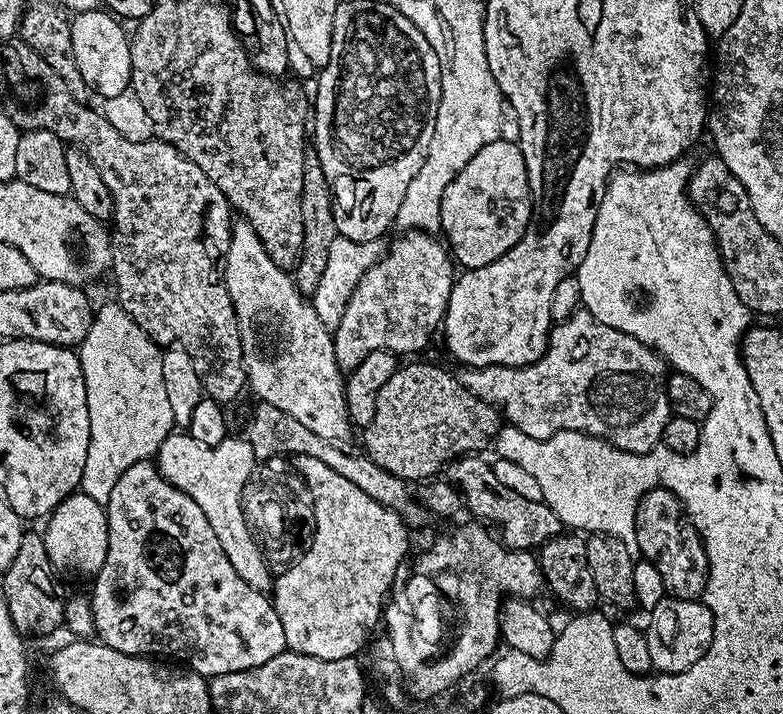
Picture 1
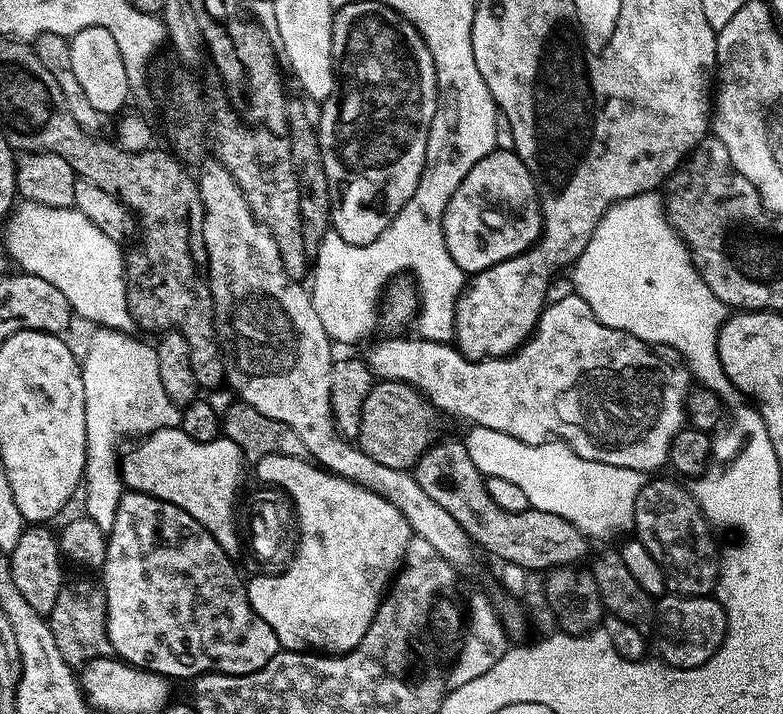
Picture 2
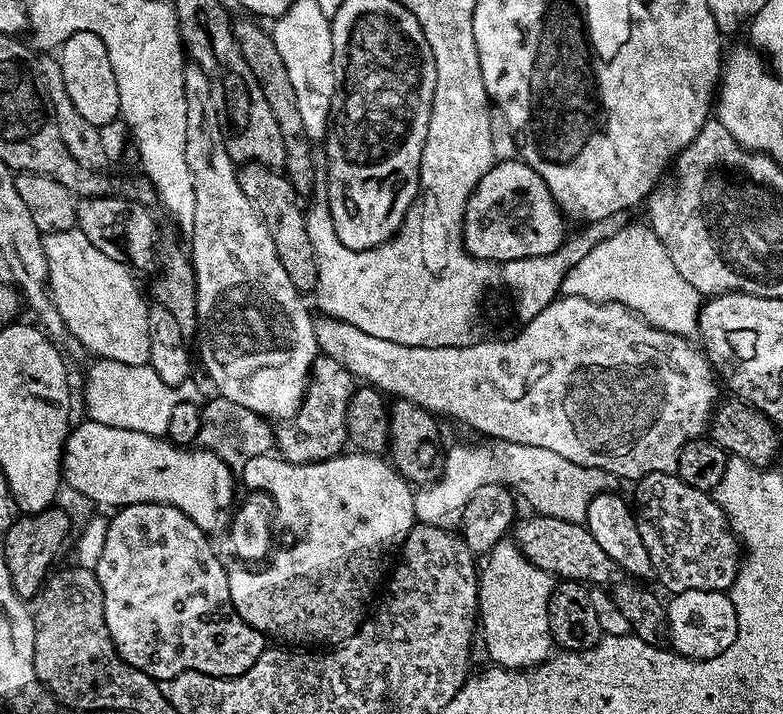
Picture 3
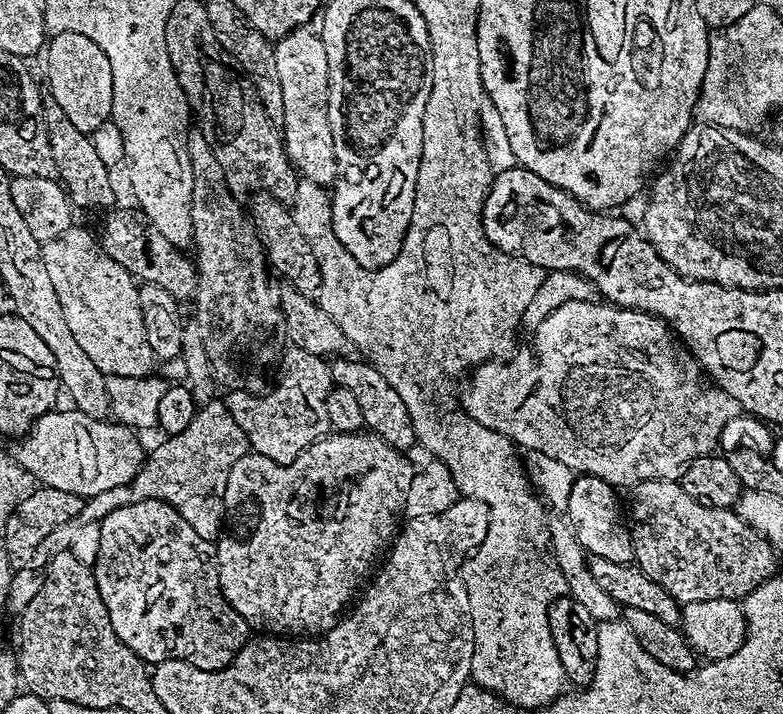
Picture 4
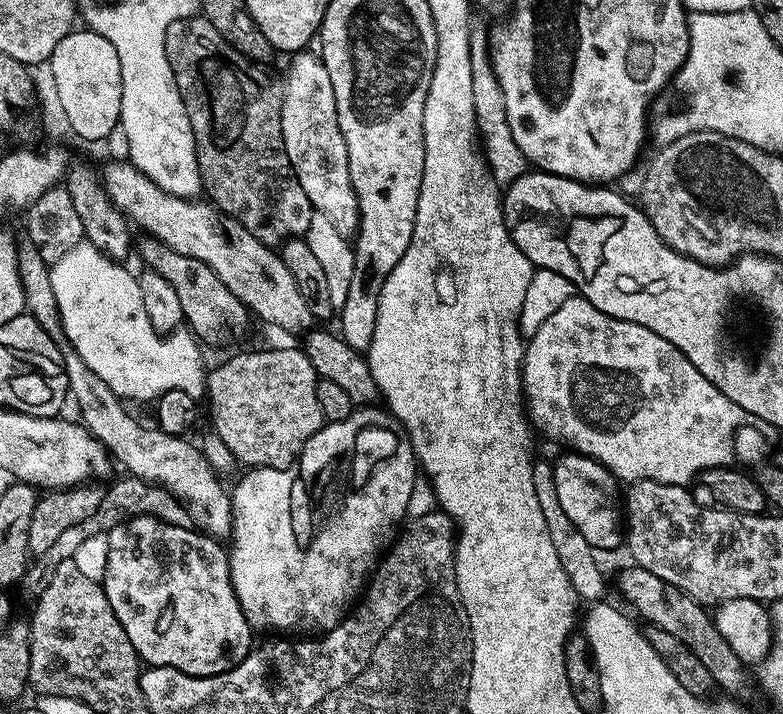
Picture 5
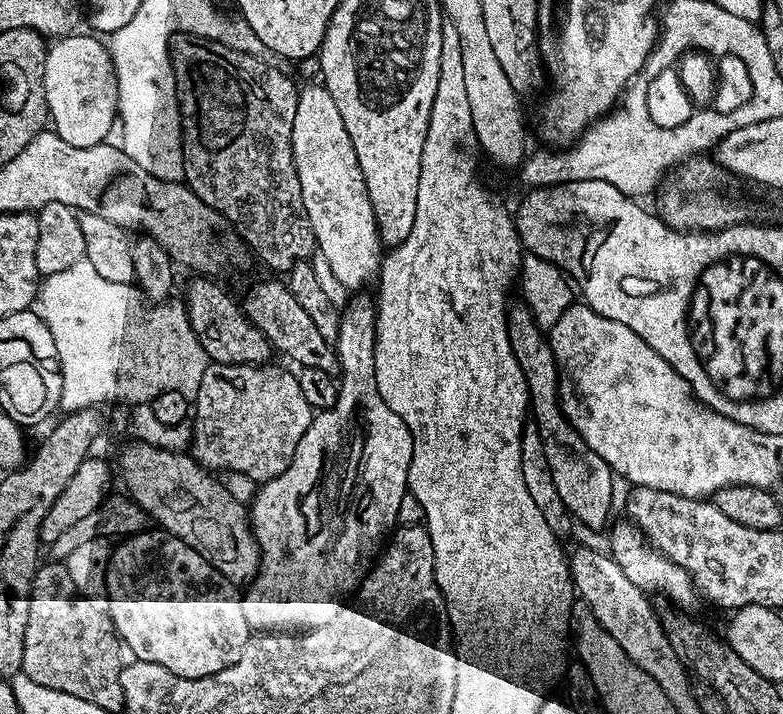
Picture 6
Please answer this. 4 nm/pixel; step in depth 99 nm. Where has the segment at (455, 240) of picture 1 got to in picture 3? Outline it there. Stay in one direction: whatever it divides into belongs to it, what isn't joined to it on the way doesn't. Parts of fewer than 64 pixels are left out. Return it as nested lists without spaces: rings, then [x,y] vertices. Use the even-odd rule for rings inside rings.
[[[519,158],[493,163],[464,207],[464,250],[475,260],[503,262],[547,258],[566,239],[565,217],[556,207],[546,182]]]

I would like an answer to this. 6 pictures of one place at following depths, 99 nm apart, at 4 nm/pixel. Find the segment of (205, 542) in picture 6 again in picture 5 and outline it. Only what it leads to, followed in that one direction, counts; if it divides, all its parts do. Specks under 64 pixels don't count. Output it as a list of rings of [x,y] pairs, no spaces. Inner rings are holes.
[[[71,346],[62,352],[64,373],[68,379],[68,394],[71,403],[76,403],[80,411],[79,423],[88,429],[89,434],[98,441],[117,465],[125,468],[129,477],[145,480],[157,488],[165,488],[174,499],[183,504],[188,511],[189,521],[203,535],[213,538],[231,537],[232,535],[232,497],[227,487],[223,488],[221,477],[216,475],[206,462],[204,453],[188,438],[177,442],[170,434],[158,427],[139,424],[122,403],[121,397],[106,386]]]

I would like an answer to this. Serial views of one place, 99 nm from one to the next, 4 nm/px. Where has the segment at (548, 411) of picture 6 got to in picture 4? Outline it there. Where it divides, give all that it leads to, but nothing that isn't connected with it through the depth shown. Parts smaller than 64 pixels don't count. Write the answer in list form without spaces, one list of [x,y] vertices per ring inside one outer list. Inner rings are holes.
[[[577,475],[572,481],[570,490],[570,502],[566,509],[566,519],[571,524],[578,542],[582,542],[585,552],[589,556],[607,558],[609,562],[622,562],[623,564],[633,563],[634,546],[632,545],[632,530],[627,523],[620,524],[620,504],[616,501],[617,489],[611,484],[607,484],[602,478],[597,476]]]

